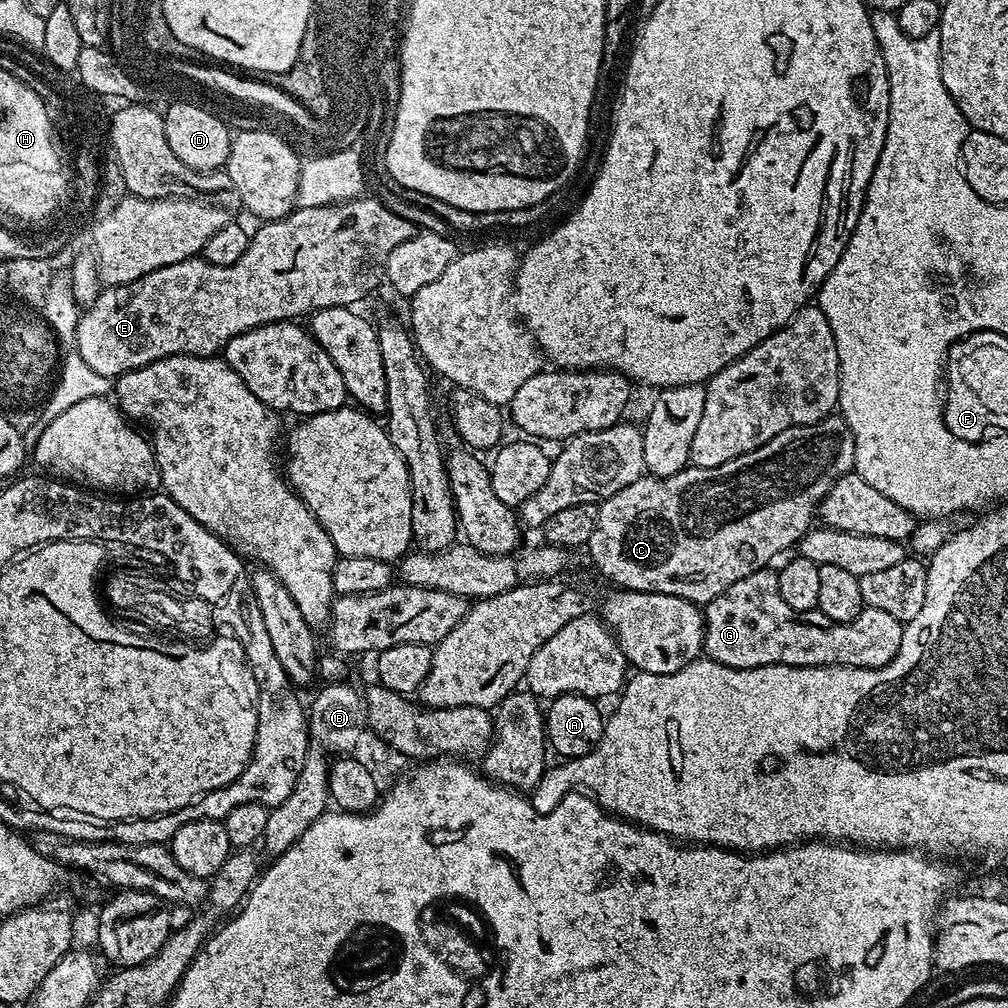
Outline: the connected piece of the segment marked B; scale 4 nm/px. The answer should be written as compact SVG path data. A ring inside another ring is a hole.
M349 682L325 683L324 689L312 700L312 708L307 709L308 718L308 757L302 766L302 774L298 774L298 782L294 782L294 790L290 790L286 802L271 809L266 818L266 830L262 848L275 858L284 853L319 816L330 808L328 795L328 766L331 754L352 754L357 750L356 743L360 735L366 732L365 697L361 689L356 689Z

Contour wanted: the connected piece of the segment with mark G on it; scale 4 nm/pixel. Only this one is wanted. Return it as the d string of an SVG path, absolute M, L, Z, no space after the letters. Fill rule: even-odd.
M771 567L758 570L730 586L718 598L714 598L703 609L704 650L707 659L731 668L757 668L771 664L785 664L791 668L821 668L822 666L846 666L847 668L881 668L890 663L902 646L904 624L891 614L873 608L863 608L851 624L839 624L825 612L795 612L782 602L778 590L778 578Z

